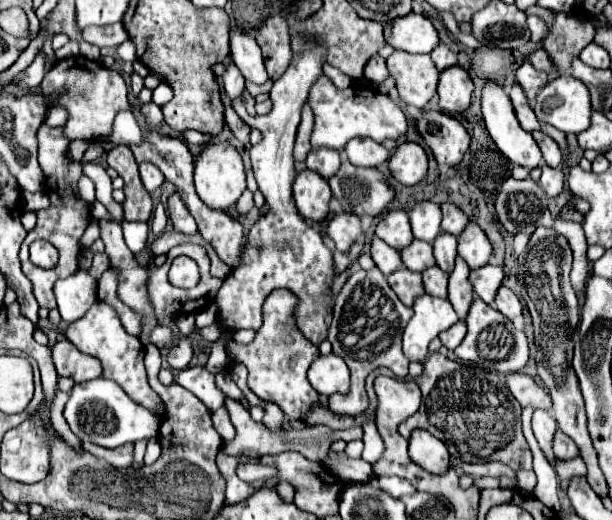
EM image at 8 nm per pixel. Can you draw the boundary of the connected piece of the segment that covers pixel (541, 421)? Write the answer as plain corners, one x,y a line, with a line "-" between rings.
536,410
532,416
532,430
534,430
534,436
536,436
542,452
546,454
548,462
554,464
556,458
552,454
552,436
556,432
556,420
552,418
552,414
548,410

